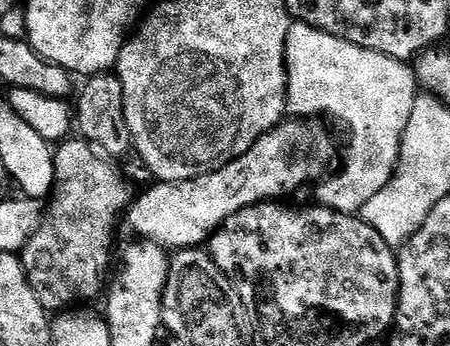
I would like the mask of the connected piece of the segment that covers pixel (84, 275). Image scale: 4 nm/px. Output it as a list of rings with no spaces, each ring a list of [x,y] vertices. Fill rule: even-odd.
[[[67,139],[62,142],[60,149],[54,150],[55,161],[55,182],[53,192],[50,194],[49,202],[51,206],[46,206],[45,212],[42,214],[39,226],[35,234],[29,239],[29,243],[21,251],[21,260],[25,267],[25,275],[29,279],[29,287],[33,287],[33,295],[37,295],[37,299],[41,303],[41,307],[48,311],[67,311],[78,301],[91,301],[94,297],[102,298],[105,290],[109,285],[109,276],[107,272],[111,269],[111,232],[115,229],[115,220],[122,218],[126,214],[132,200],[133,192],[131,193],[131,185],[123,178],[123,173],[119,169],[114,169],[93,146],[87,141],[75,141],[76,139]]]

